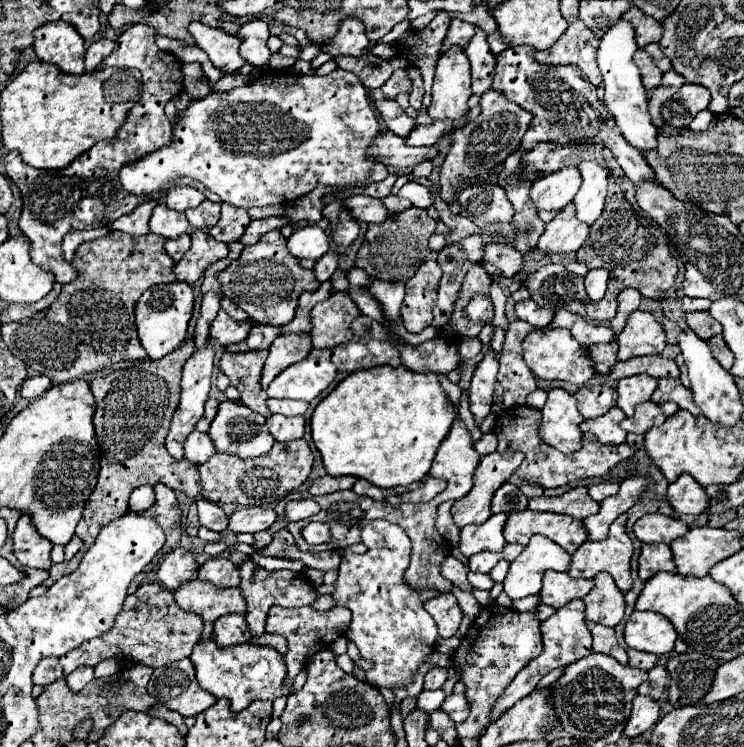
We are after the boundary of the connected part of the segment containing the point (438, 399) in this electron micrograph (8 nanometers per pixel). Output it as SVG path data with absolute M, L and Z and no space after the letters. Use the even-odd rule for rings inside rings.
M376 366L348 374L316 406L312 440L330 476L356 476L378 488L408 486L422 480L456 418L436 374L416 374L404 366Z

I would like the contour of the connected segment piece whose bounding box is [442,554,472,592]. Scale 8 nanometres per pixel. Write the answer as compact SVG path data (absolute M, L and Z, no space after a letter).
M448 554L446 560L444 560L444 564L442 564L442 576L448 578L448 580L450 580L454 586L458 586L460 590L472 592L472 584L468 582L466 574L468 574L468 568L466 568L458 558L454 558L452 554Z

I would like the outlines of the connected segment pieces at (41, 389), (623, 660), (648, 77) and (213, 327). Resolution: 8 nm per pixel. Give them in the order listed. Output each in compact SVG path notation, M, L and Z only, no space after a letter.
M38 374L38 376L32 376L32 378L26 378L22 388L20 388L20 394L24 398L38 398L40 394L44 394L48 388L52 386L52 380L44 374Z
M588 622L588 630L592 634L592 650L594 652L602 652L602 654L608 654L612 658L616 658L620 664L628 664L628 656L624 652L624 648L618 646L616 642L616 634L614 634L614 628L608 628L608 626L602 626L602 624L592 624Z
M636 50L634 54L634 62L636 66L640 68L640 74L642 74L642 84L646 90L652 90L660 84L660 78L662 78L662 72L658 70L658 66L654 64L654 60L644 52L644 50Z
M220 310L218 316L210 322L210 340L222 346L242 342L248 336L250 326L252 322L236 322L224 310Z

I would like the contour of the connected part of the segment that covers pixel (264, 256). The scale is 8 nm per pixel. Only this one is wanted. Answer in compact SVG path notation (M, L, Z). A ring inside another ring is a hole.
M270 230L252 246L244 246L240 258L232 260L232 264L218 272L218 282L226 298L230 298L236 306L240 306L254 322L284 326L294 318L298 296L306 290L316 290L320 282L312 270L300 266L300 262L288 252L286 238L280 230Z

